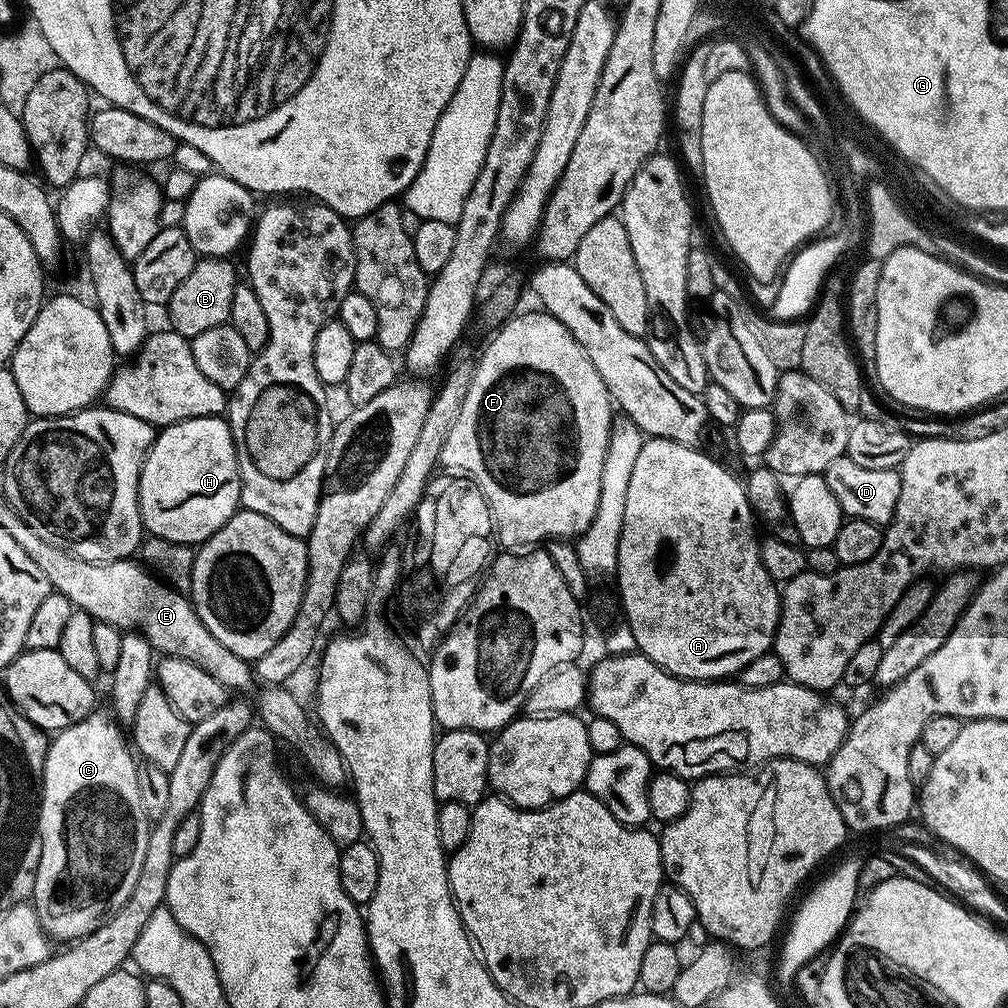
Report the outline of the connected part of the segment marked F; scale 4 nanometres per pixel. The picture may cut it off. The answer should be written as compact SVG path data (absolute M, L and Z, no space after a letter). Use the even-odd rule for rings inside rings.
M543 310L528 312L525 316L513 315L500 325L496 336L484 348L484 353L474 364L470 391L466 393L466 402L462 402L462 411L458 413L458 422L454 422L454 430L450 430L450 438L446 438L446 446L442 446L440 464L453 468L456 474L466 474L474 483L479 484L483 494L488 497L489 510L494 513L494 536L504 544L517 544L517 549L524 550L529 546L540 546L549 540L579 538L589 528L590 522L600 505L602 490L602 470L606 462L608 439L614 423L614 405L598 370L594 370L594 362L586 358L586 350L558 322L558 318L549 316Z

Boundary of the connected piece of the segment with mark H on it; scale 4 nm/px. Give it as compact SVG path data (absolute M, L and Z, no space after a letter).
M223 415L186 418L177 424L161 427L144 460L138 494L140 517L149 537L189 546L199 546L210 539L240 508L240 471L236 461L236 443L227 419Z

